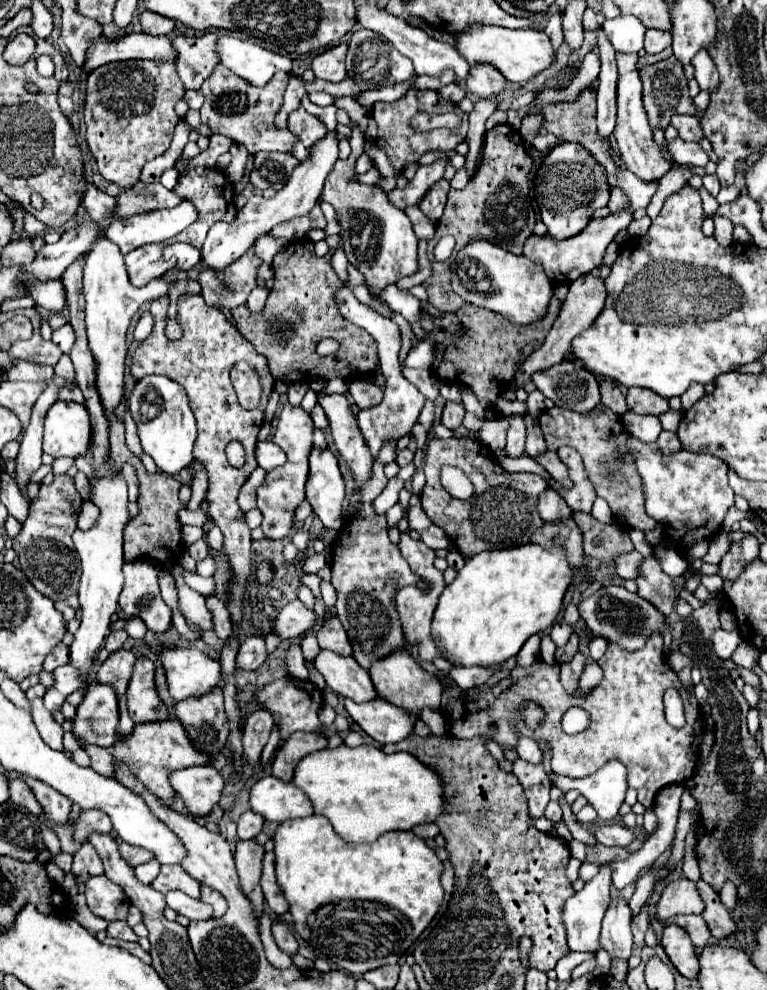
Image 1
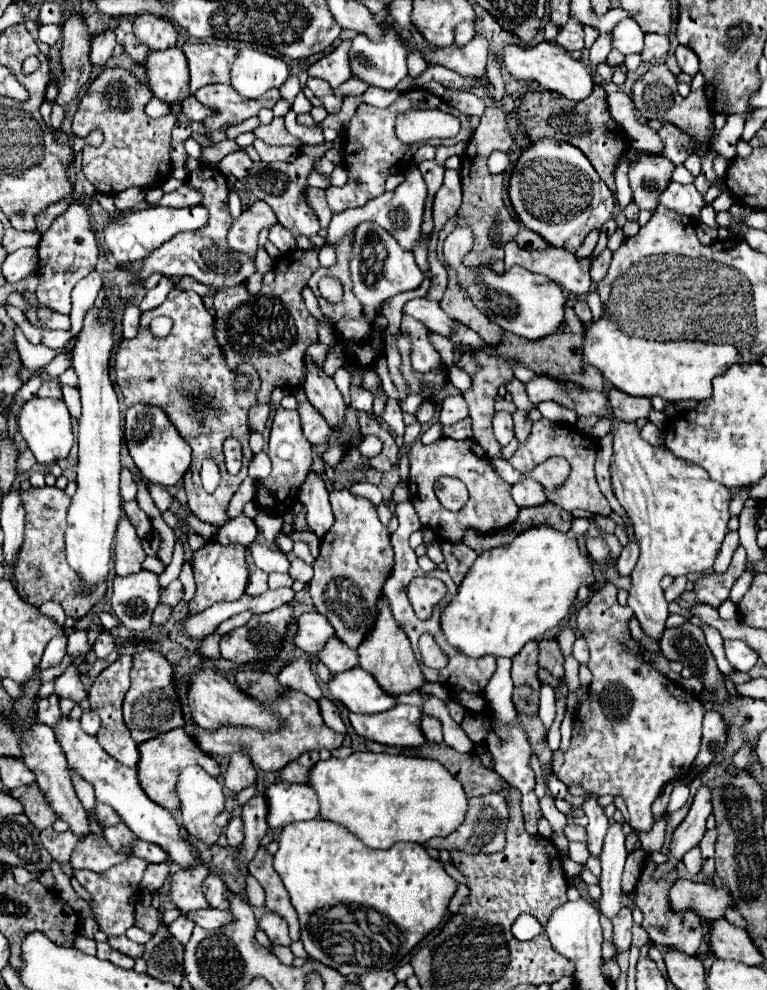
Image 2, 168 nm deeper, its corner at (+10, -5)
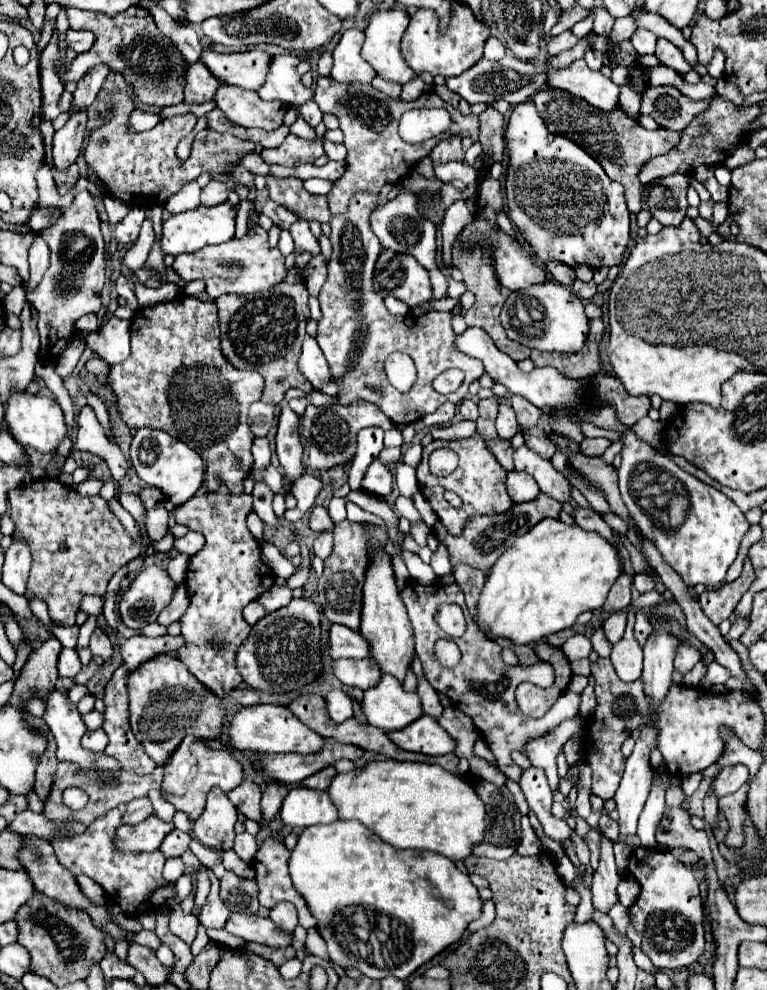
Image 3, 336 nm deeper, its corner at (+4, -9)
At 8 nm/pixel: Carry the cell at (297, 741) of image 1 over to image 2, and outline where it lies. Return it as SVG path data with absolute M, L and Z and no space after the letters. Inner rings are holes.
M316 751L304 753L300 759L296 759L296 763L290 763L288 767L284 767L284 771L280 771L280 777L288 783L308 783L308 773L318 761L320 757Z

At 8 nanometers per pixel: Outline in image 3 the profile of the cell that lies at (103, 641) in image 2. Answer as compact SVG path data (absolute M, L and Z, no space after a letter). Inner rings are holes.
M96 629L92 639L90 639L90 651L94 657L102 657L104 661L108 661L114 653L114 645L110 641L110 637L102 631L102 629Z

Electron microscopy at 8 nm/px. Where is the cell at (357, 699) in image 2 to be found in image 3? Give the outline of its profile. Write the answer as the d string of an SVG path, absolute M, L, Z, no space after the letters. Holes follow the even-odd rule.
M382 675L376 687L366 689L360 707L366 721L384 731L402 729L424 715L418 693L404 691L392 675Z

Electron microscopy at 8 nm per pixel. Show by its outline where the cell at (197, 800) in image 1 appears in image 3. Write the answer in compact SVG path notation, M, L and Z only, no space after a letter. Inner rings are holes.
M214 789L206 797L204 813L194 821L192 827L194 839L216 851L232 849L236 819L238 809L236 807L232 809L232 803L224 791Z

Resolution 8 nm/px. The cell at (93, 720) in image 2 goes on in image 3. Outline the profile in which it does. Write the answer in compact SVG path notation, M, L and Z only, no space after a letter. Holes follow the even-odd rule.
M94 729L94 731L86 731L86 735L82 737L82 747L92 749L92 751L104 751L106 741L108 741L108 737L106 737L104 729Z

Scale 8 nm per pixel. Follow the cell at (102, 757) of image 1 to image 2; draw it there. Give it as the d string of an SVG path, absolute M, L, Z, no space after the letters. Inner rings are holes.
M38 704L37 707L38 719L52 729L56 726L58 719L63 716L61 711L53 712L53 708L51 704Z

